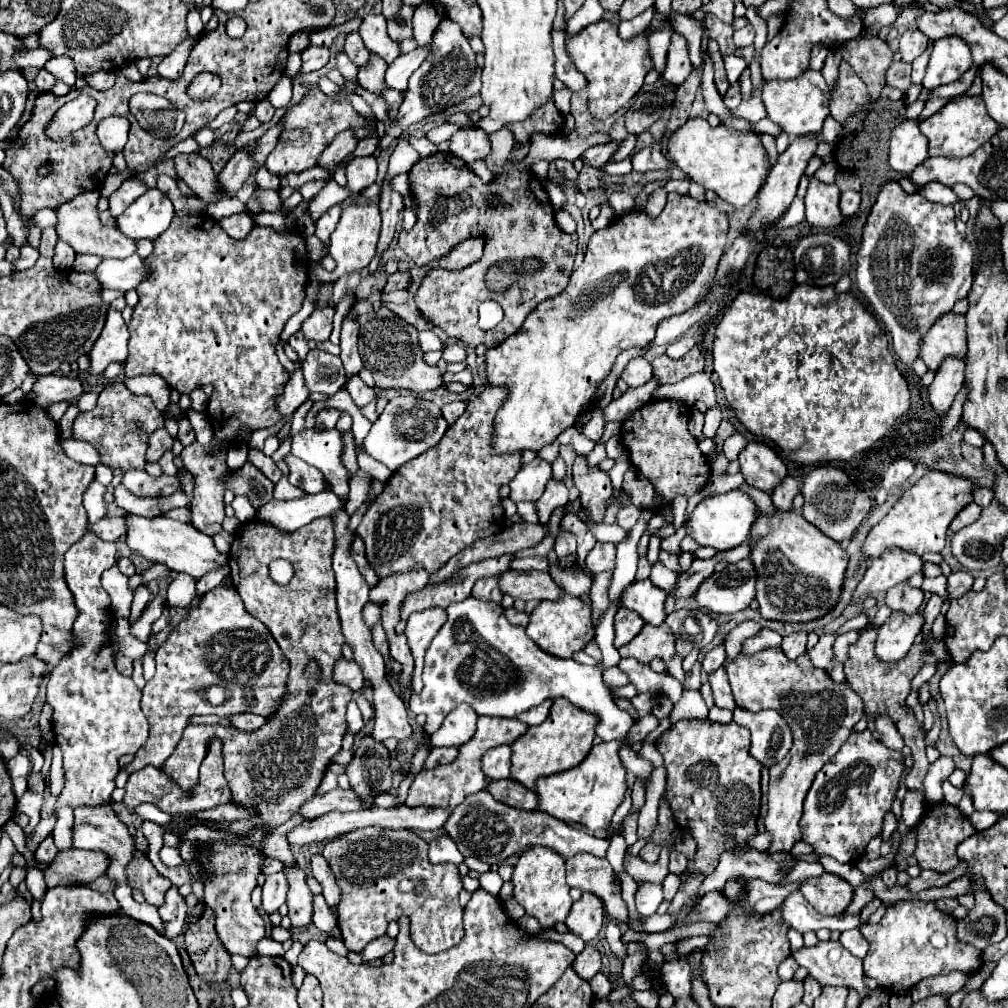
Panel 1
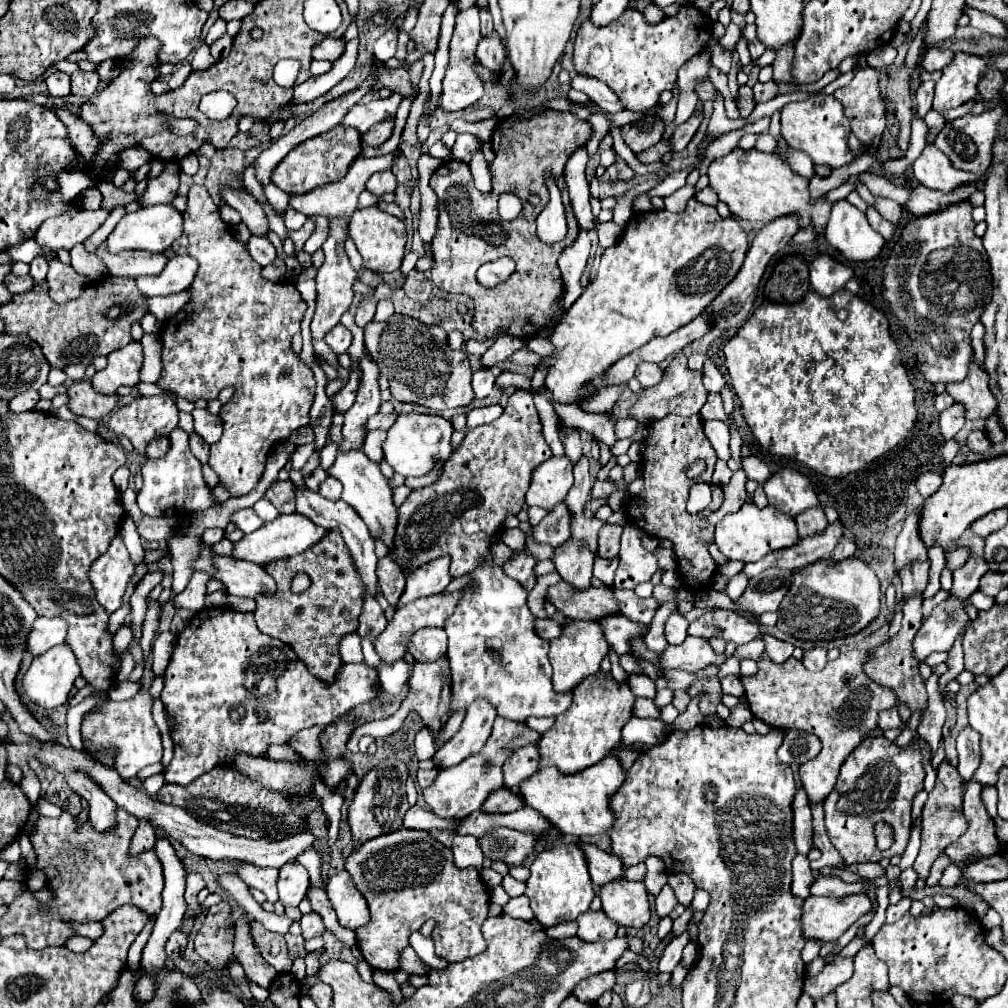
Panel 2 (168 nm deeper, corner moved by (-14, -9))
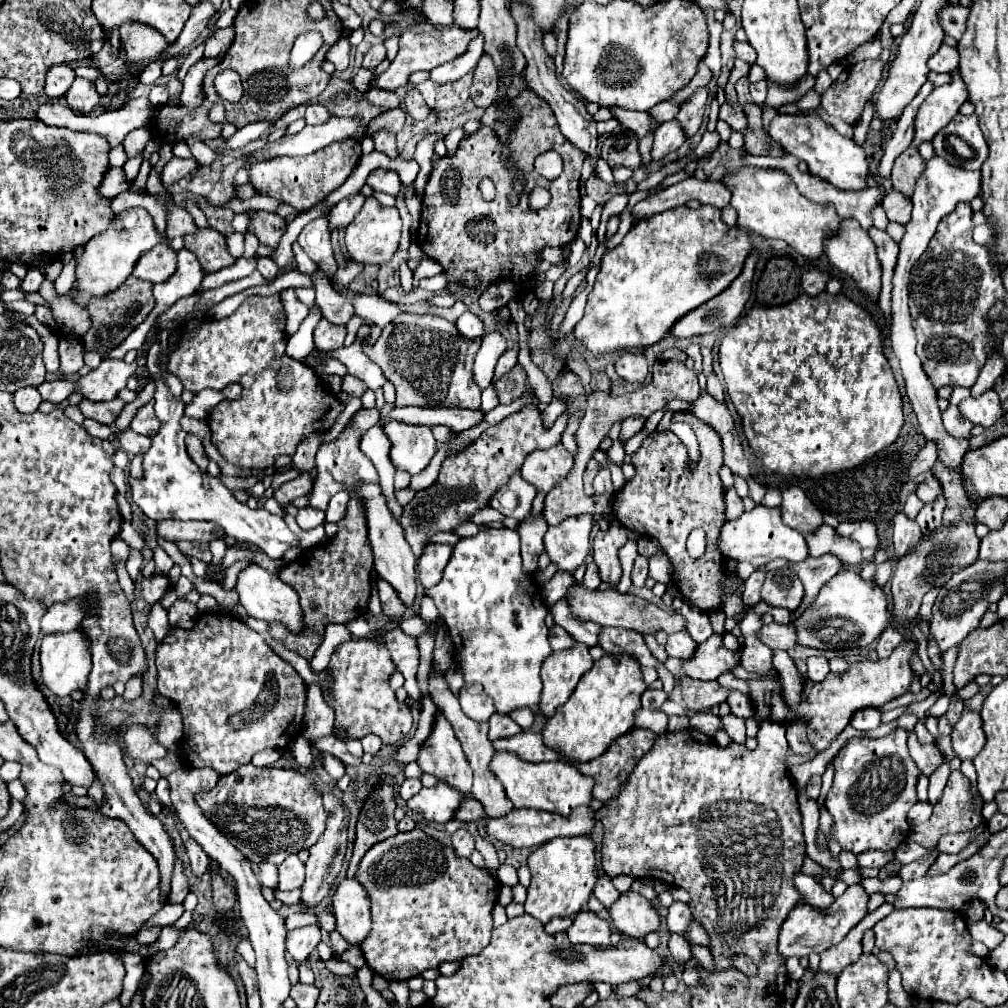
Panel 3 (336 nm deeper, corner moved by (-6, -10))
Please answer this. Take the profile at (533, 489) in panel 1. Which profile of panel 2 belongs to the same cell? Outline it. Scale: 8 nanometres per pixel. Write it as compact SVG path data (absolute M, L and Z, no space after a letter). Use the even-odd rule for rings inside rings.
M552 456L542 462L538 470L532 474L532 484L526 492L528 506L540 506L544 510L552 510L558 502L562 502L572 486L572 462L568 456Z

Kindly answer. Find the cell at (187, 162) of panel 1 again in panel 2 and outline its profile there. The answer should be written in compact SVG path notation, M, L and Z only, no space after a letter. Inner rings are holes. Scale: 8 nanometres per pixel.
M224 190L222 198L228 206L238 210L242 214L242 222L250 228L254 236L266 236L268 234L268 218L262 206L244 190Z

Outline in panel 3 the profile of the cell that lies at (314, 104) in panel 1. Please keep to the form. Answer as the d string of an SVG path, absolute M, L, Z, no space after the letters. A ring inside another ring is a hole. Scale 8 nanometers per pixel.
M344 139L338 143L332 143L330 147L324 147L322 151L316 151L314 155L306 157L282 157L282 159L270 159L262 161L254 167L250 167L250 183L256 187L258 193L270 195L274 199L280 199L300 211L306 211L320 203L328 193L338 189L352 169L356 167L360 159L360 149L354 139Z

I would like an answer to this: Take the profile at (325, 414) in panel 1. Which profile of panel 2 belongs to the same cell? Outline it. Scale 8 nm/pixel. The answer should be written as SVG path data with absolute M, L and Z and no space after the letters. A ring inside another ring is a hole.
M394 410L392 414L382 414L382 412L378 412L378 414L374 414L374 418L370 418L368 430L376 430L376 428L388 430L388 428L396 422L396 418L398 418L398 412L396 412L396 410Z

